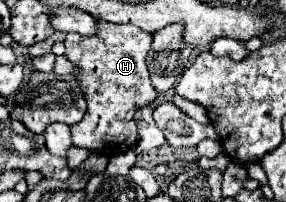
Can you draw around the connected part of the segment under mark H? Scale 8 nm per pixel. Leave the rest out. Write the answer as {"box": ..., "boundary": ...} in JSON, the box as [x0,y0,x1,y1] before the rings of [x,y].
{"box":[64,20,158,158],"boundary":[[[100,20],[98,24],[100,30],[92,38],[84,38],[82,34],[70,32],[64,40],[64,56],[80,70],[80,74],[76,74],[76,80],[88,102],[84,118],[70,130],[74,146],[112,158],[120,152],[134,148],[134,144],[138,142],[134,114],[146,104],[154,102],[158,96],[146,68],[146,54],[150,52],[152,34],[132,24],[120,26]]]}

